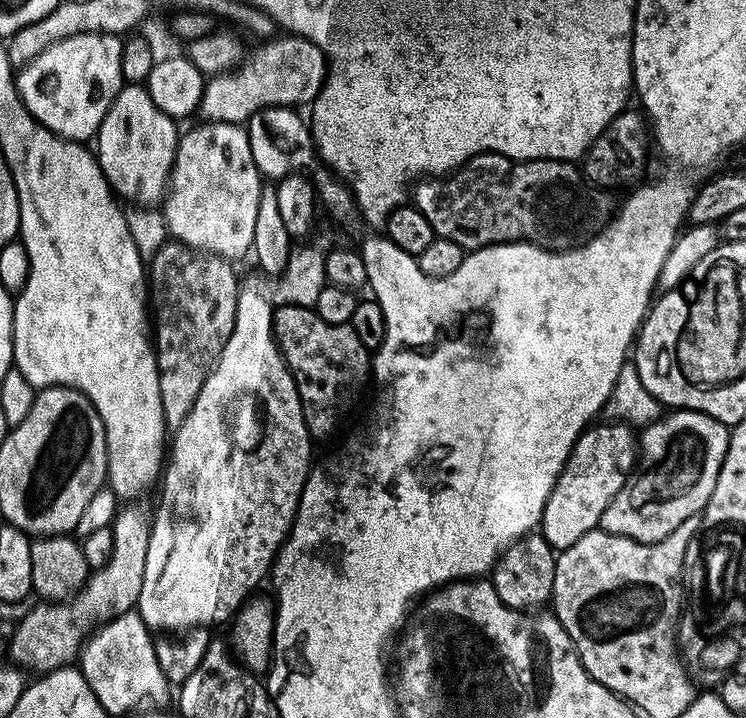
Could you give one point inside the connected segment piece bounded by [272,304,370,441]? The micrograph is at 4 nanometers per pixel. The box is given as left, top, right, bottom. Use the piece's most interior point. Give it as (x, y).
(328, 364)

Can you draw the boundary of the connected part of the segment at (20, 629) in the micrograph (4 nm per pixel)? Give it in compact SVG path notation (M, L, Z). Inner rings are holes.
M124 506L117 511L111 527L114 550L110 554L110 562L95 569L70 602L33 603L27 614L15 621L16 629L6 644L15 667L29 673L36 672L32 674L69 667L79 657L84 641L99 625L135 609L138 594L142 594L142 574L146 574L146 546L150 546L152 533L152 516L136 507L140 506Z

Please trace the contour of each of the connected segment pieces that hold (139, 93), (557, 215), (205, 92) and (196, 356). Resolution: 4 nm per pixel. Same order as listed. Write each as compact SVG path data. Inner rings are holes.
M125 83L114 98L110 110L106 110L106 118L102 118L102 126L94 137L94 151L100 161L100 169L113 193L121 201L129 200L132 206L144 210L152 210L163 201L168 191L168 179L172 177L172 167L176 161L176 148L180 144L181 133L176 132L177 121L168 113L154 106L154 98L150 98L147 87L139 83Z
M484 152L456 169L454 178L421 179L414 188L414 207L426 214L426 222L434 226L437 236L450 238L465 250L523 240L564 252L604 229L614 212L608 196L605 189L586 182L575 163L512 160L497 152Z
M282 34L273 37L271 40L265 40L259 46L260 48L251 49L250 55L237 67L230 72L221 72L218 76L213 76L203 85L200 93L199 115L208 122L226 122L227 124L243 125L263 108L274 107L295 107L309 105L316 96L323 91L324 83L328 75L327 56L322 54L314 43L308 39L302 39L301 36L291 34Z
M179 242L161 243L160 249L150 258L150 263L146 268L146 279L150 289L150 312L154 317L154 347L156 353L156 365L158 366L158 386L162 394L162 414L164 415L165 425L169 429L176 429L182 426L182 422L186 418L186 414L190 414L190 410L194 406L194 402L198 398L198 390L202 390L202 382L206 382L206 378L210 374L210 370L216 365L216 359L222 354L222 346L226 346L226 338L230 338L230 334L234 330L234 314L238 310L238 294L240 293L241 281L236 280L236 272L233 261L223 260L221 256L215 256L209 252L199 252L190 246Z

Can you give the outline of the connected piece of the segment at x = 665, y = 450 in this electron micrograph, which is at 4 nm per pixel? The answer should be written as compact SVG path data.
M689 408L665 411L660 419L639 433L636 467L610 506L606 506L598 525L599 531L625 536L643 544L653 544L666 538L666 534L678 530L686 518L699 517L706 502L710 502L710 494L714 494L714 482L718 482L718 470L722 470L722 462L726 458L729 435L729 425L701 412Z

